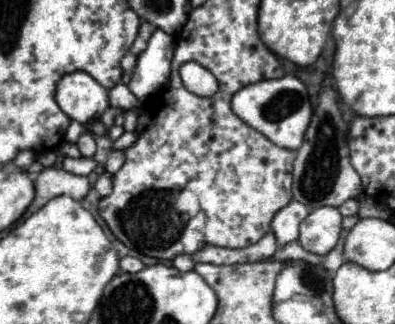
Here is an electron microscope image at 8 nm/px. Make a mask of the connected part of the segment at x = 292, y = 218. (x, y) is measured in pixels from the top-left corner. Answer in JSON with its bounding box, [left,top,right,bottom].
[272,201,308,245]

